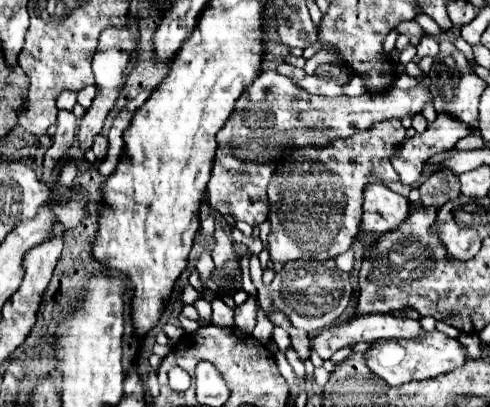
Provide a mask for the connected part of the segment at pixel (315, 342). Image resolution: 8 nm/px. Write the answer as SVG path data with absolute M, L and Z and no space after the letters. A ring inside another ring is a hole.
M356 315L344 323L320 331L312 339L312 349L326 361L342 349L362 341L376 341L386 337L416 337L422 331L416 319L402 319L396 315Z

